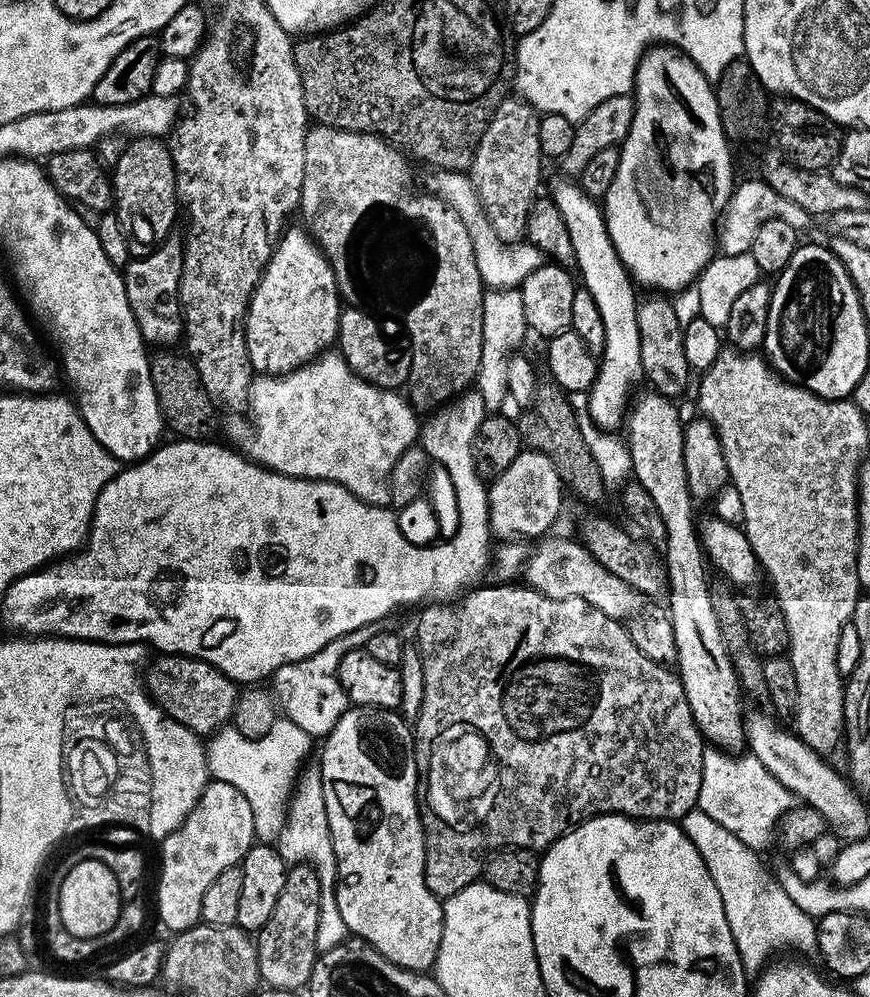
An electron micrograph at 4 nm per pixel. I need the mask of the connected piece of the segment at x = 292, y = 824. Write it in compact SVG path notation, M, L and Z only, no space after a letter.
M301 771L286 808L286 819L278 837L278 851L286 862L307 862L316 869L321 889L335 889L338 883L336 855L332 849L332 836L328 832L328 815L324 805L324 787L319 771Z

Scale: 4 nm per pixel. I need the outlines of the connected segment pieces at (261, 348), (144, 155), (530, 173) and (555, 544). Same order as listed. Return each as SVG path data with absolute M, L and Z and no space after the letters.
M289 227L276 241L276 248L264 268L260 284L249 299L244 321L244 334L248 338L246 355L252 359L253 365L264 364L263 371L268 374L292 372L304 364L311 364L317 356L336 344L341 307L340 291L336 289L336 275L330 262L303 227Z
M143 136L129 139L121 158L110 172L114 213L128 239L133 257L149 256L173 235L176 224L176 167L172 152L163 139Z
M513 97L501 99L498 110L479 139L468 171L487 220L491 222L493 231L507 244L523 239L529 208L539 193L537 190L544 163L538 140L539 113L526 100Z
M557 536L548 539L541 541L536 552L534 550L526 561L526 582L529 587L555 600L582 598L596 609L602 610L607 617L619 621L630 618L643 608L643 596L627 586L626 582L622 582L617 575L610 574L579 541Z

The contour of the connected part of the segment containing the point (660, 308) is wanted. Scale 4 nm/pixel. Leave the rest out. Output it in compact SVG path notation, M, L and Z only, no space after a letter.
M652 294L649 300L641 299L637 310L638 333L641 339L641 370L643 379L649 380L651 391L660 396L677 398L688 388L690 369L686 362L686 350L682 346L684 324L664 294Z

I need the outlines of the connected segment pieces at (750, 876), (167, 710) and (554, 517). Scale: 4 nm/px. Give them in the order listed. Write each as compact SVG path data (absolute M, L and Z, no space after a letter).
M699 810L687 812L682 827L698 854L702 854L702 862L706 862L718 894L722 894L726 922L730 922L730 934L734 934L734 946L738 946L745 972L756 974L765 967L764 948L780 948L783 944L792 948L816 948L817 921L794 904L773 873L760 865L756 857L759 855L753 849L747 848L726 826L718 826L714 818Z
M160 654L157 657L156 661L153 659L147 665L146 687L149 697L169 720L177 720L192 729L193 733L208 738L233 719L238 697L236 681L219 672L213 664L195 660L193 656Z
M522 450L518 458L514 458L514 462L510 462L510 466L506 466L506 470L502 470L502 474L491 481L488 488L488 525L492 527L493 537L504 542L524 542L527 536L540 538L551 533L556 521L562 516L560 490L562 483L551 459L544 453Z

